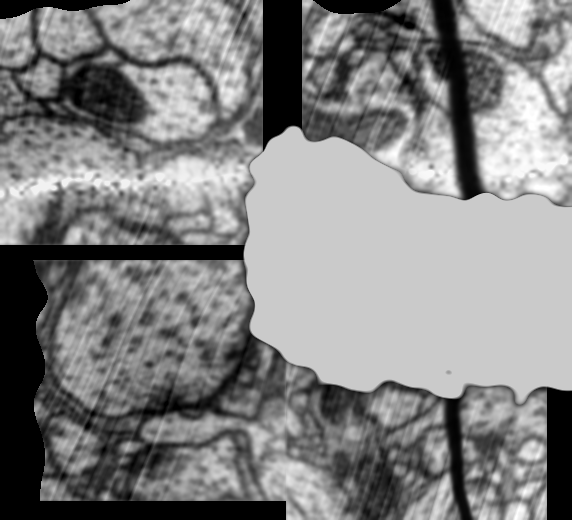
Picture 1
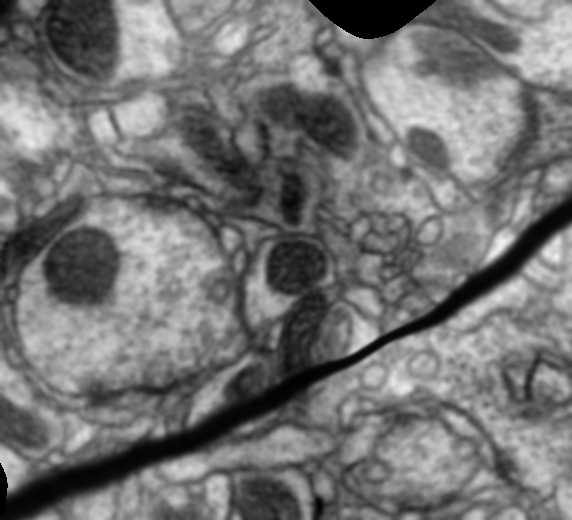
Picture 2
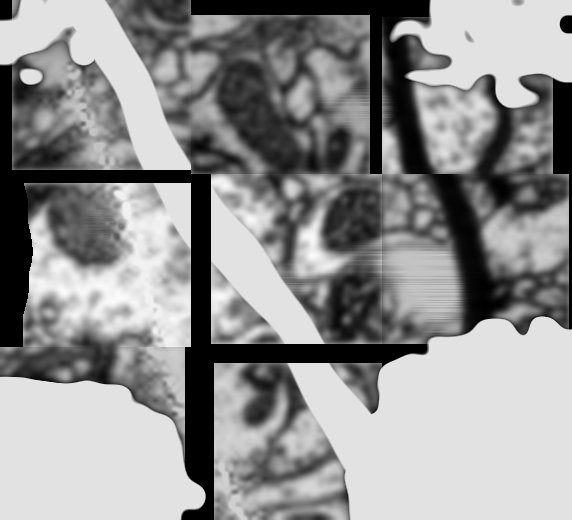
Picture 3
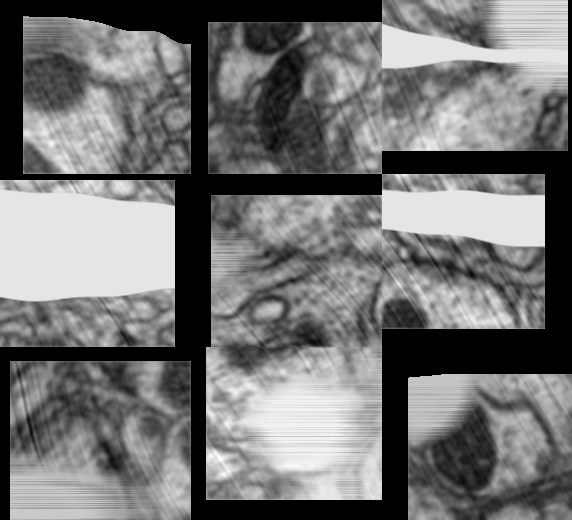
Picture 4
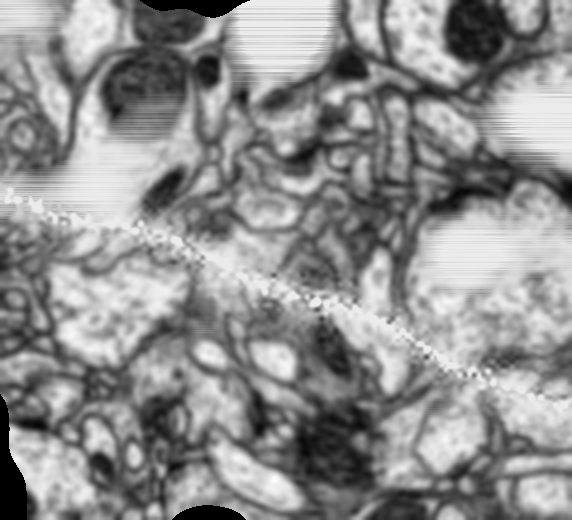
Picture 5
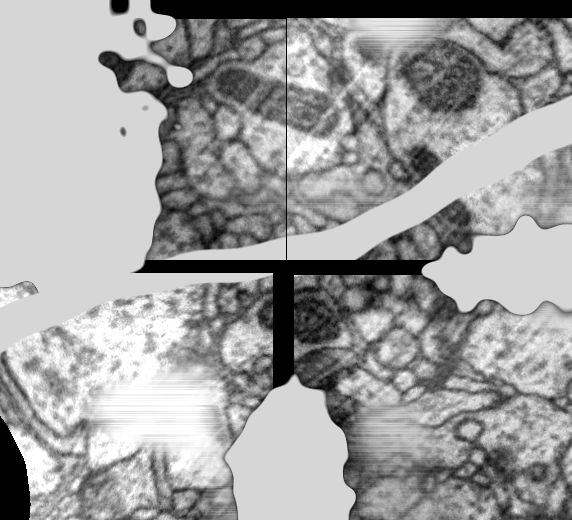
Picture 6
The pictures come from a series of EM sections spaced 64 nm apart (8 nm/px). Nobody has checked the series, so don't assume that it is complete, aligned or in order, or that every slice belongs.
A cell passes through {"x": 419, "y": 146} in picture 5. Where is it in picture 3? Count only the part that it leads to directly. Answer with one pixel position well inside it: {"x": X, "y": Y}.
{"x": 182, "y": 87}

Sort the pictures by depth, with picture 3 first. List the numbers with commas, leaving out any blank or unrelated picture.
3, 2, 4, 6, 1, 5

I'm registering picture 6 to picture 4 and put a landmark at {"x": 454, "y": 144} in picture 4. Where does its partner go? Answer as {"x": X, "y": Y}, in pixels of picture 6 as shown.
{"x": 518, "y": 340}

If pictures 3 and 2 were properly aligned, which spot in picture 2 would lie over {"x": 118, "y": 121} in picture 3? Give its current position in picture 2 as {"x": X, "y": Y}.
{"x": 100, "y": 158}

